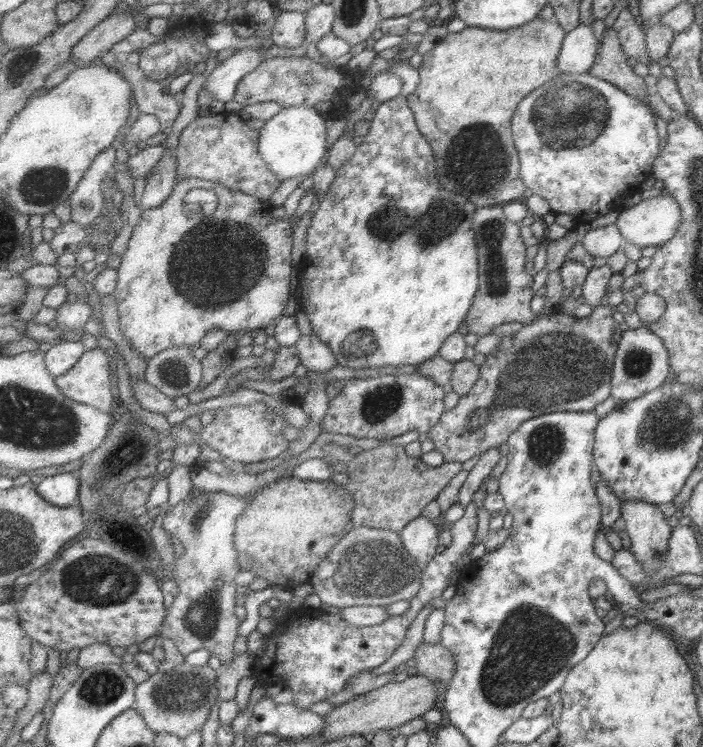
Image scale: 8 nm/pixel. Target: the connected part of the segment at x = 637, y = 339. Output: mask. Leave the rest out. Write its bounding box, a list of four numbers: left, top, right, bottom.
[611,327,671,400]

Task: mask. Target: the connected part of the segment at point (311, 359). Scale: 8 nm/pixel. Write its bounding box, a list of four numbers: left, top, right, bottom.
[297,334,340,372]

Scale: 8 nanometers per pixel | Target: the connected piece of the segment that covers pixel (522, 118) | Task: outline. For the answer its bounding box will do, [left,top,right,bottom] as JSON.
[514,73,660,225]

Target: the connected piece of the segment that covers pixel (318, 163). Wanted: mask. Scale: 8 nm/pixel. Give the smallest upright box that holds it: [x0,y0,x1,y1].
[261,106,329,180]

